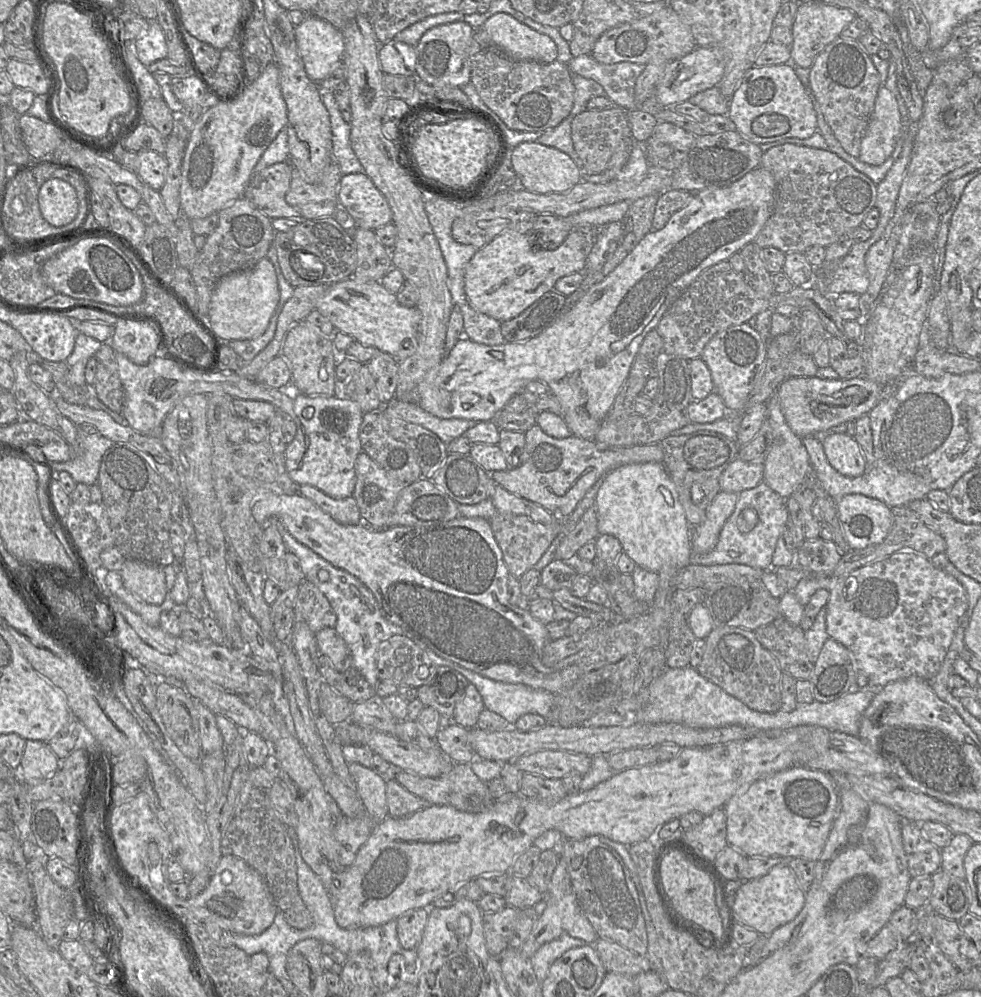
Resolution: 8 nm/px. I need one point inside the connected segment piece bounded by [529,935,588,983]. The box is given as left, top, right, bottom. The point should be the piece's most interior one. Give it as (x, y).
(547, 954)

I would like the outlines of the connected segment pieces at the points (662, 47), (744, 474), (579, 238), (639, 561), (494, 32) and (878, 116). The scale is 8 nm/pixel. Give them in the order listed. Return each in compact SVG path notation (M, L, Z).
M666 6L650 15L608 29L596 41L591 55L603 64L632 62L646 66L668 64L689 54L696 47L691 26L682 23L677 13Z
M737 457L720 476L720 489L726 492L740 492L752 489L764 479L762 462L747 462Z
M594 228L590 234L583 233L583 231L581 231L579 229L573 229L572 231L570 231L570 233L566 237L566 239L563 241L563 243L559 247L557 247L556 249L553 249L553 250L533 247L533 245L531 244L531 242L529 240L528 235L514 231L514 230L504 231L503 233L497 235L488 244L479 248L476 251L476 253L471 258L471 260L468 262L468 264L465 268L464 287L465 287L465 293L466 293L466 296L468 298L470 305L476 311L486 314L486 315L488 315L492 318L495 318L501 322L517 317L525 309L527 309L530 305L532 305L536 300L538 300L543 294L545 294L546 292L548 292L550 290L554 290L554 285L558 279L560 279L563 276L574 273L574 272L584 272L585 271L587 255L595 241L595 230L598 230L598 229L599 228Z
M662 463L628 464L607 473L595 497L595 510L599 534L616 537L622 545L622 553L628 555L637 566L658 573L664 567L681 569L691 564L691 525L686 519L676 486Z
M508 13L489 17L482 29L490 41L512 60L550 63L557 60L557 46L547 35L537 32Z
M880 86L874 109L862 137L858 159L869 165L882 164L889 158L900 136L902 118L892 93Z

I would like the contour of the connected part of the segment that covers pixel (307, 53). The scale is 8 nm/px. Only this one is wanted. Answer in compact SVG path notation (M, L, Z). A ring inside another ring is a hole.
M308 16L295 28L295 37L299 55L308 77L316 82L323 81L344 57L344 38L341 30L331 23L316 16Z

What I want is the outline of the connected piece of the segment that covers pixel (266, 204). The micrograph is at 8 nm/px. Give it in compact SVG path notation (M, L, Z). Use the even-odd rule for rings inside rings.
M286 162L275 163L264 168L260 173L254 173L243 197L245 197L258 211L268 218L301 218L300 212L288 204L285 196L290 188L293 166Z

